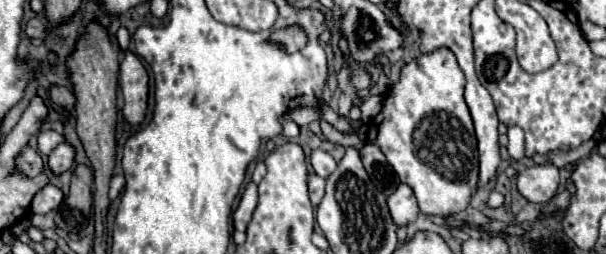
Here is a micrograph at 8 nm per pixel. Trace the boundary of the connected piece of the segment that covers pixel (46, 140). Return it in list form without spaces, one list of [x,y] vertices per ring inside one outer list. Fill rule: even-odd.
[[[43,130],[43,132],[39,134],[39,150],[41,150],[41,154],[49,154],[49,152],[51,152],[55,146],[59,146],[63,140],[65,140],[65,138],[63,138],[61,134],[51,132],[51,130]]]

